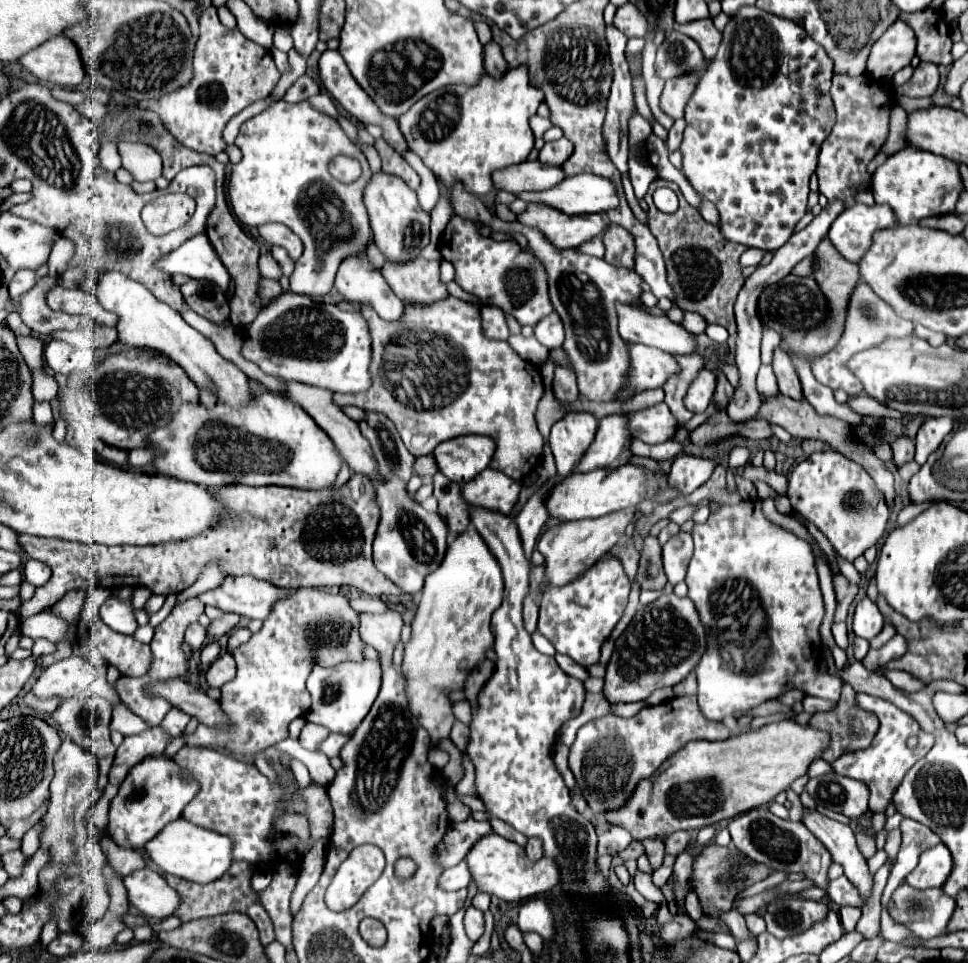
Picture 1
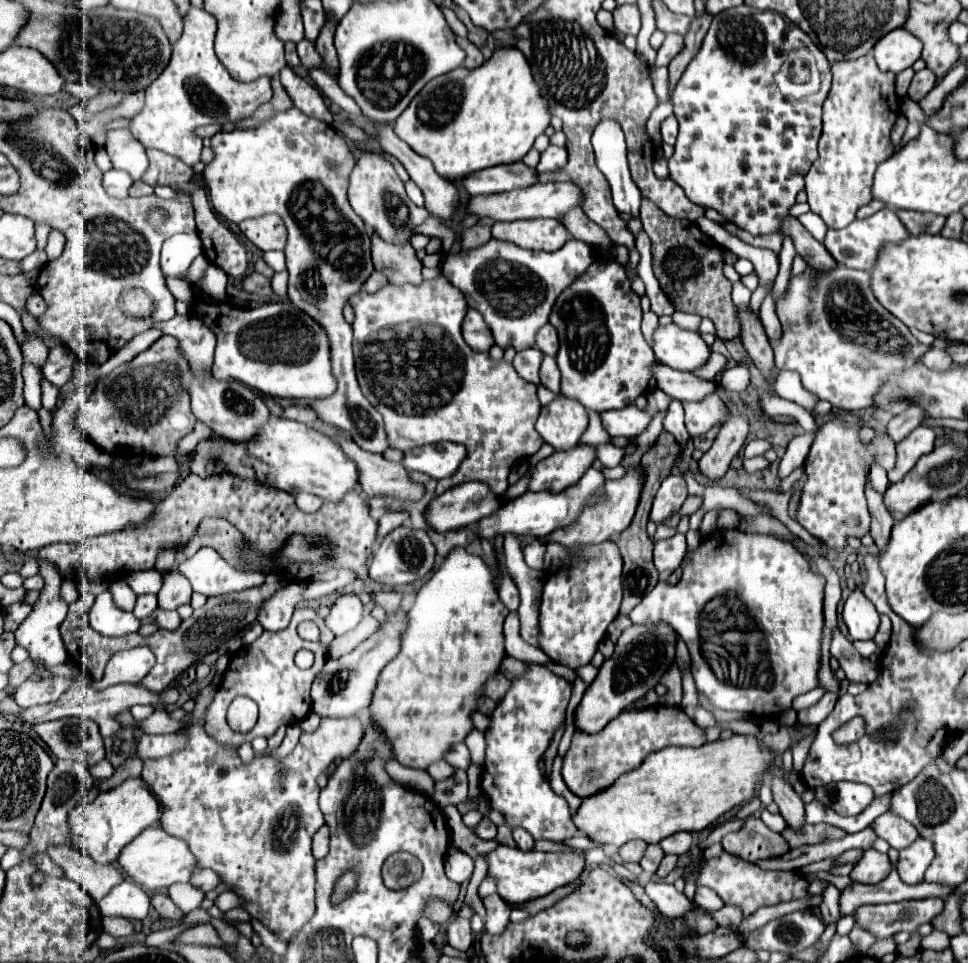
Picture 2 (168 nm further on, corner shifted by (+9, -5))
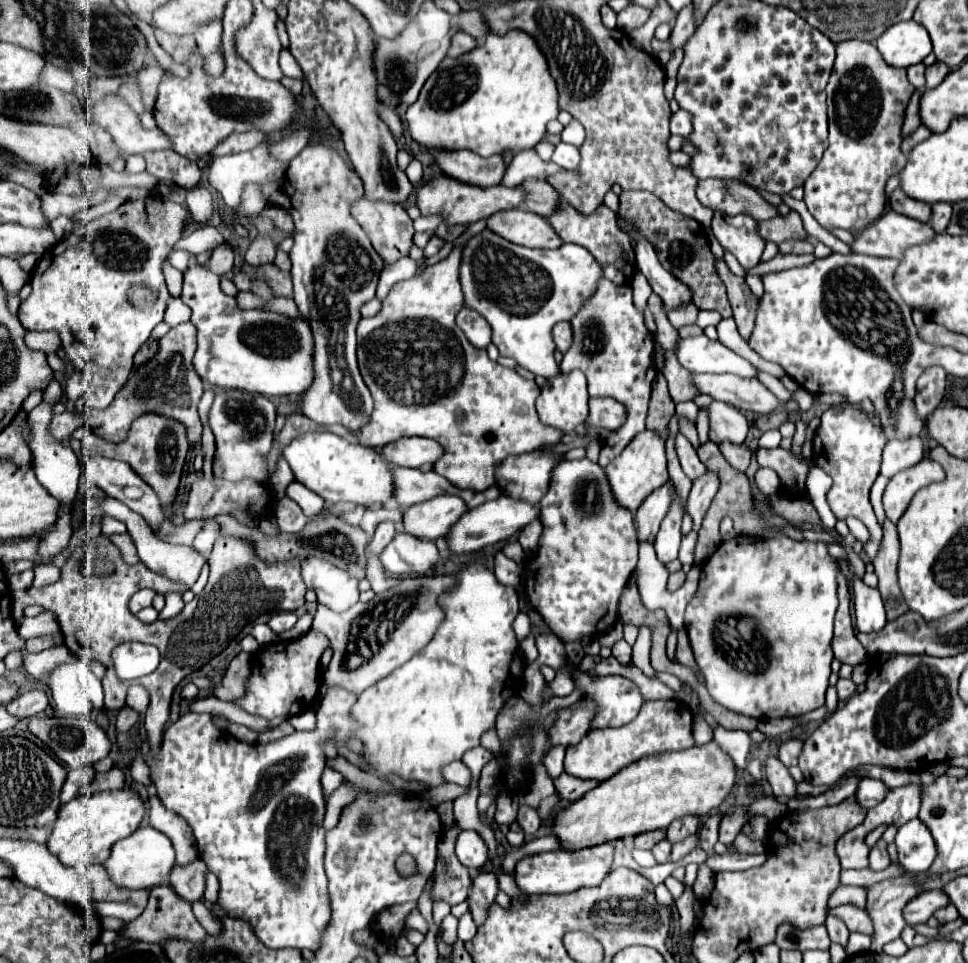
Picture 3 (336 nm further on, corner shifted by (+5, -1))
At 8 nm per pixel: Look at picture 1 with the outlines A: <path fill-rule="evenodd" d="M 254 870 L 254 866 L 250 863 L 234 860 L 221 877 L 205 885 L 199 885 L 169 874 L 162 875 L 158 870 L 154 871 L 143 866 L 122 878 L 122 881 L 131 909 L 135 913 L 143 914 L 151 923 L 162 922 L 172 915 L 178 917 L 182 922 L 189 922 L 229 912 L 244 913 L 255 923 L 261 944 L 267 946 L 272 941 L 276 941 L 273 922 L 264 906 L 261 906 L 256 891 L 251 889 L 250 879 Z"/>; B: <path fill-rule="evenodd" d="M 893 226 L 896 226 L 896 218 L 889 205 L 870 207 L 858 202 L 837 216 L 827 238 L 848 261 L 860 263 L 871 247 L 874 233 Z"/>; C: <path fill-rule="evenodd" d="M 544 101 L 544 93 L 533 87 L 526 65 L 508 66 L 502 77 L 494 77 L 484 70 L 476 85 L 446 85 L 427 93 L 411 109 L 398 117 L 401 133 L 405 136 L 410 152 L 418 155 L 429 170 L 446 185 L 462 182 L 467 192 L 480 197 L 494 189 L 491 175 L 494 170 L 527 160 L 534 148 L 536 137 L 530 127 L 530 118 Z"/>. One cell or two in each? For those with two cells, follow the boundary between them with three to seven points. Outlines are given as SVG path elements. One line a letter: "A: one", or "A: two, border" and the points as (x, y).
A: two, border (163, 875), (163, 878), (179, 898), (173, 914)
B: one
C: one

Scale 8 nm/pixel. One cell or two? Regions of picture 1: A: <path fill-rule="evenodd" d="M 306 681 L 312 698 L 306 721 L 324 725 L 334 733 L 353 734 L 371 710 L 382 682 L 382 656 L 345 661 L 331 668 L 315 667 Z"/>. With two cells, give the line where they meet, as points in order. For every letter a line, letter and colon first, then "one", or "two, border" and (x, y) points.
A: one

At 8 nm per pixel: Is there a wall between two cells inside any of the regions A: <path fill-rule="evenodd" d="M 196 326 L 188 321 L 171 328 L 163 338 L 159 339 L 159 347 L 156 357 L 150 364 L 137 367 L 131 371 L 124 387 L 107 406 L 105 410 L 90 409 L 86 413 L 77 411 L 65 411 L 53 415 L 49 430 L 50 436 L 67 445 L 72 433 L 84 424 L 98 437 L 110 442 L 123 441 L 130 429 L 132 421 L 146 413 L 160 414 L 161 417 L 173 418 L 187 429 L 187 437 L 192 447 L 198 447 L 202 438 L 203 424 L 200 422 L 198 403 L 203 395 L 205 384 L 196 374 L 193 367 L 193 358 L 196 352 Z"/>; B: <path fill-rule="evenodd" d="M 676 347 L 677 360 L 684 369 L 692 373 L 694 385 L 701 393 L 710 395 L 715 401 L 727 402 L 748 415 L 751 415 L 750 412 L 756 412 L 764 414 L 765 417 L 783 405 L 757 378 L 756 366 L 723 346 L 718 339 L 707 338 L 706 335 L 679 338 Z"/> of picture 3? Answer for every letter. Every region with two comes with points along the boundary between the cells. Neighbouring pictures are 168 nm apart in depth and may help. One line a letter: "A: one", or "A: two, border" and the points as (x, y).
A: one
B: two, border (692, 374), (729, 372), (741, 377), (756, 378)

